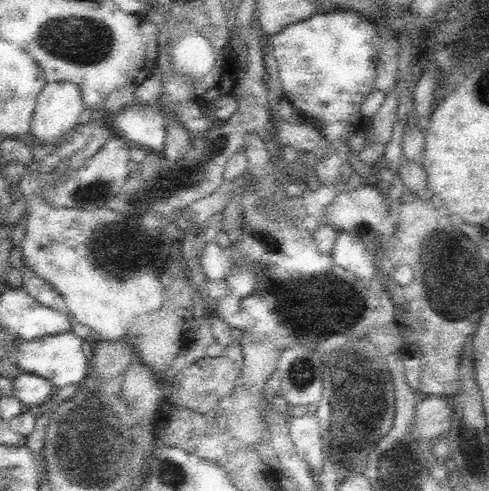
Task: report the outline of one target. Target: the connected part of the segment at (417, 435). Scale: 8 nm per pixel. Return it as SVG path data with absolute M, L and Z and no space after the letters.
M439 396L420 397L415 409L412 424L412 439L431 444L436 438L444 436L450 428L453 407L449 398Z

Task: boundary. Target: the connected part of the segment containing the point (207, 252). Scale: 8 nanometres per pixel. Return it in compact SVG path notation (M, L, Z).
M210 239L203 252L196 255L196 259L206 275L206 282L226 280L236 266L230 251L220 247L215 239Z

